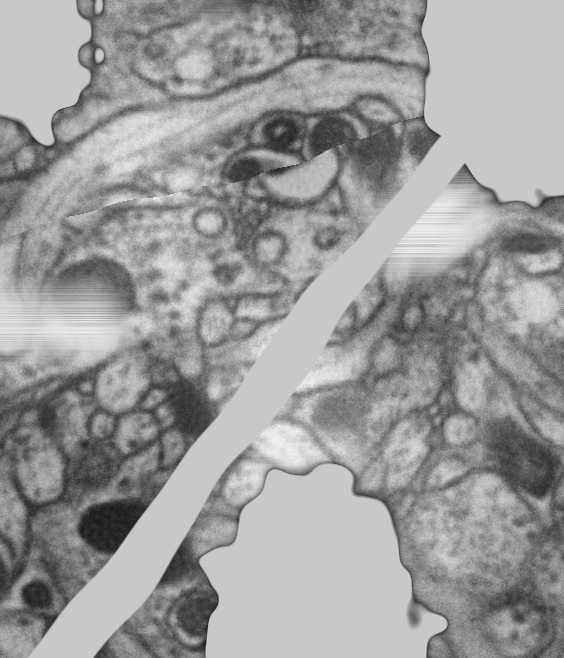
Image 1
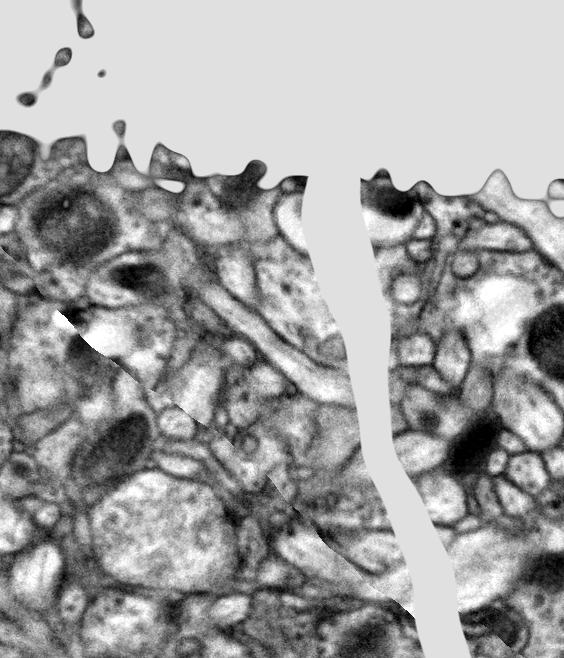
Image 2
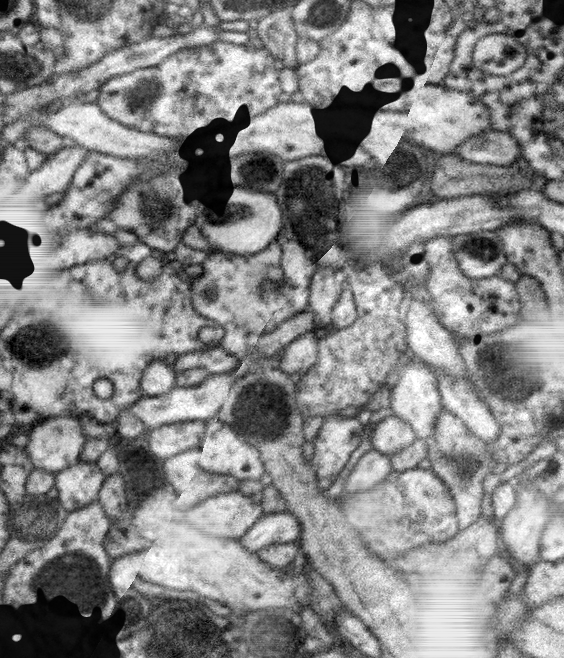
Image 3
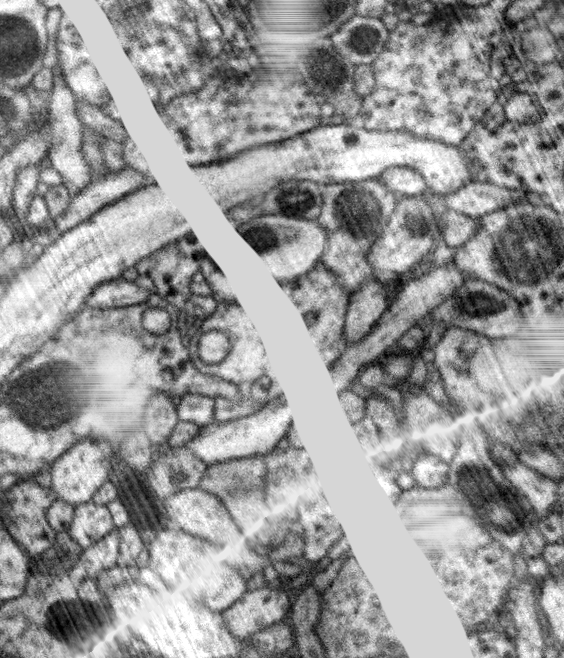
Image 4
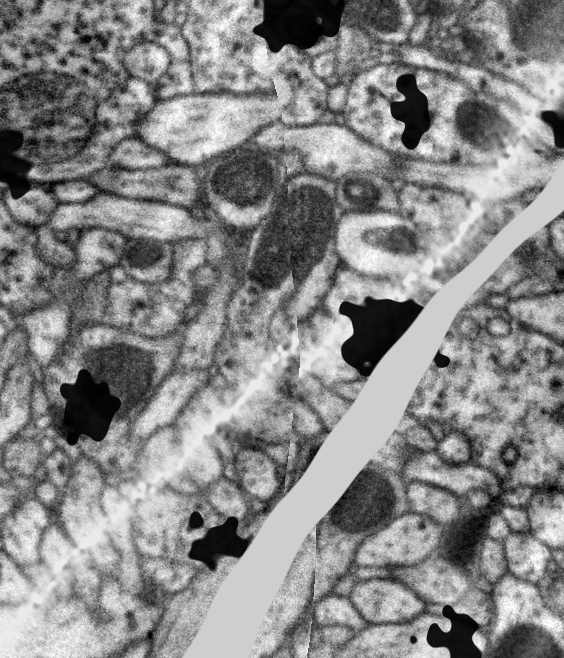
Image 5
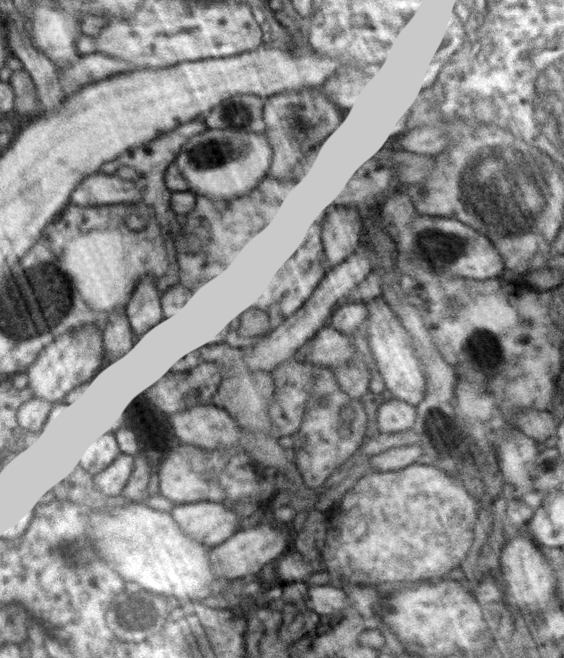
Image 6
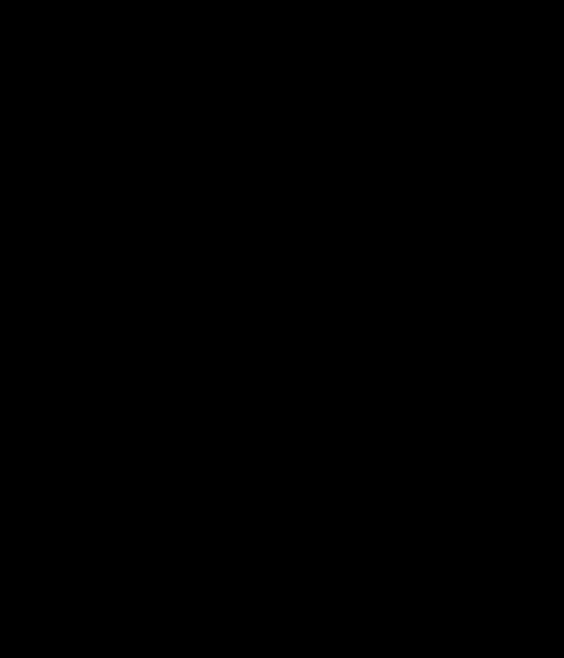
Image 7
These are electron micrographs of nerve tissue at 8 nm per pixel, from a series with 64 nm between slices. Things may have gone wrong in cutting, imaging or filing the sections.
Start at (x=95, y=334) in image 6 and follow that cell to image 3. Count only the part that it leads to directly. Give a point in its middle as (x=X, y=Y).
(x=54, y=445)

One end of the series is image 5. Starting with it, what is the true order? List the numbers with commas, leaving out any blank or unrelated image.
5, 3, 1, 4, 2, 6

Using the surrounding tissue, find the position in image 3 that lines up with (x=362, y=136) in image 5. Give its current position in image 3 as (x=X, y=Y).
(x=261, y=114)

